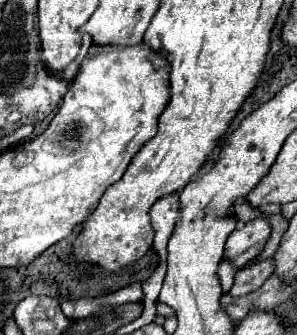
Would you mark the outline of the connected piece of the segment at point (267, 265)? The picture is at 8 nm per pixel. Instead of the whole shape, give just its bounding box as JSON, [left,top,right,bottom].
[230,257,274,297]

